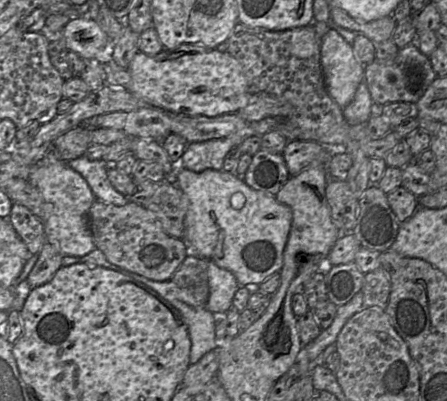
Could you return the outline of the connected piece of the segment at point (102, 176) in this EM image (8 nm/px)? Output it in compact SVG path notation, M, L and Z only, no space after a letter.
M85 156L66 162L86 180L96 200L116 206L123 206L129 202L113 187L108 179L108 167L113 166L113 164L108 164L102 159L89 160Z

